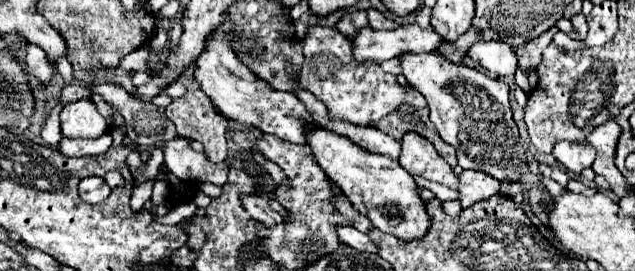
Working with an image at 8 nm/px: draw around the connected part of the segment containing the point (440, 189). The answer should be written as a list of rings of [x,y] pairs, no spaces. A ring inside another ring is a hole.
[[[416,177],[416,183],[420,185],[420,187],[424,187],[435,194],[438,199],[441,201],[448,200],[458,200],[459,193],[458,191],[452,190],[444,185],[438,184],[436,182],[431,182],[426,179],[422,179],[422,177]]]

